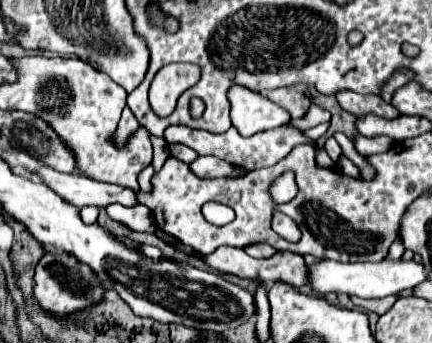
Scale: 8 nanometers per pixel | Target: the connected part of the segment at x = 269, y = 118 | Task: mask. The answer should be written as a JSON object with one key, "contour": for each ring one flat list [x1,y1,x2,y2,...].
{"contour":[[241,84,229,88,231,102,231,124,239,134,249,136,269,128,279,128,291,120,289,112,263,98,261,92,253,92]]}

